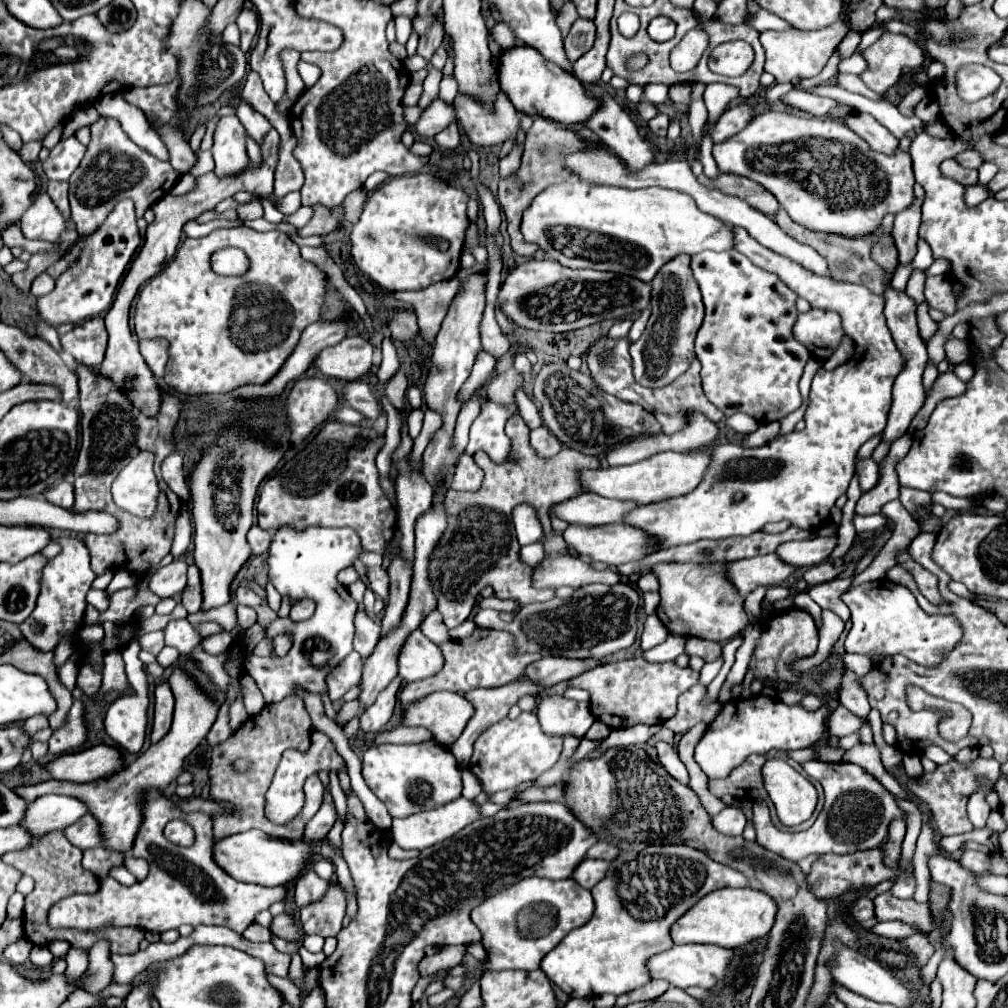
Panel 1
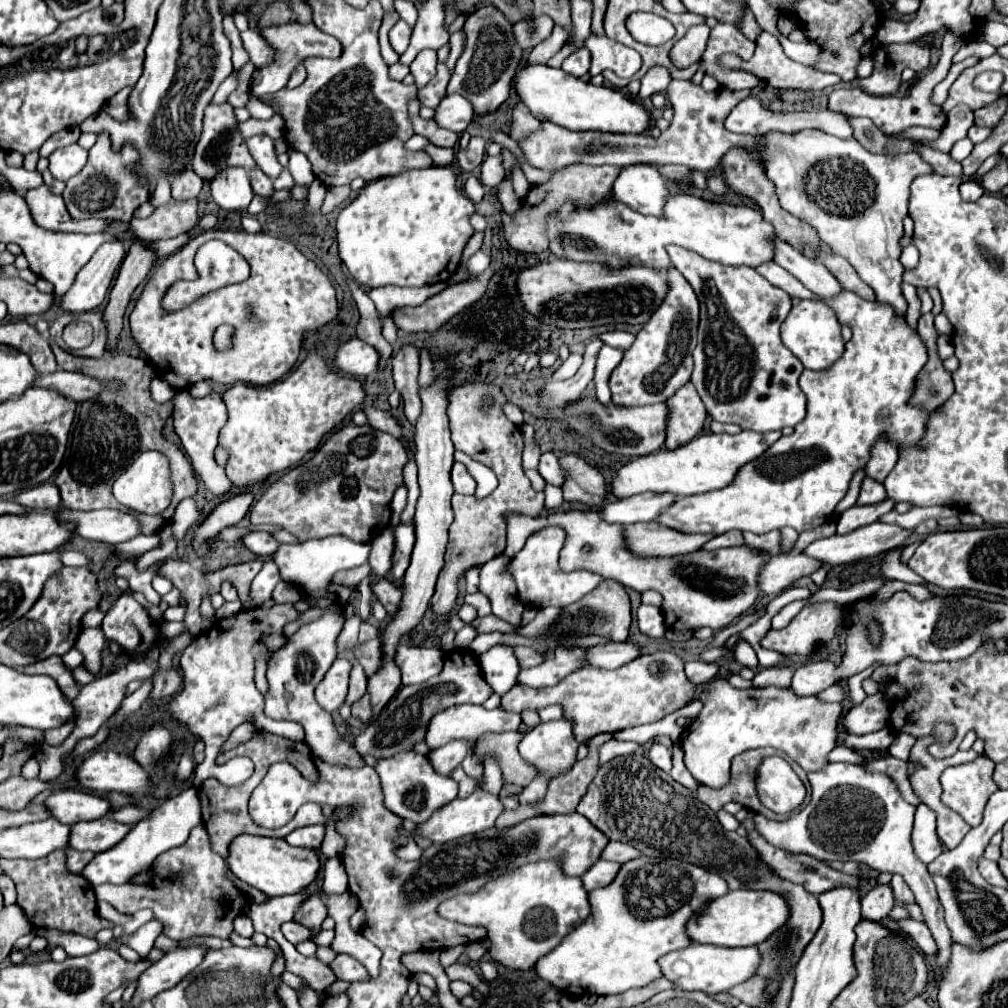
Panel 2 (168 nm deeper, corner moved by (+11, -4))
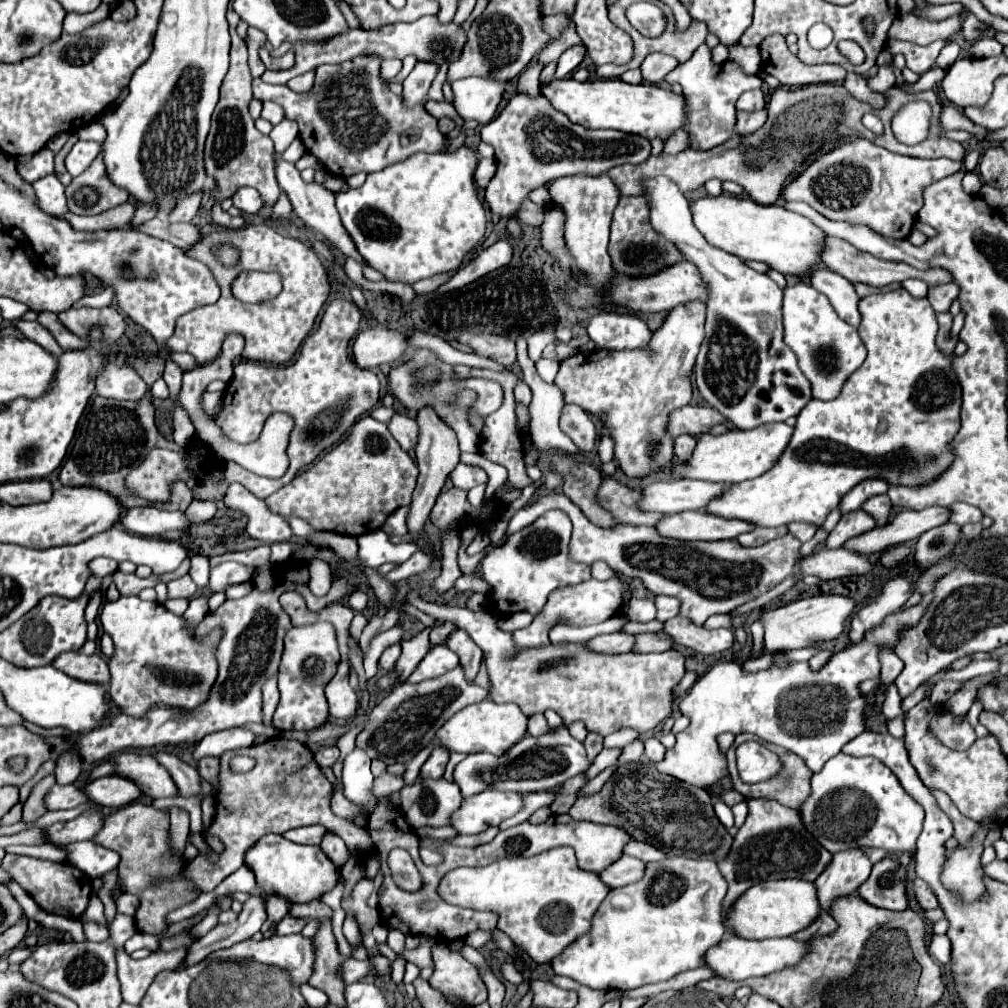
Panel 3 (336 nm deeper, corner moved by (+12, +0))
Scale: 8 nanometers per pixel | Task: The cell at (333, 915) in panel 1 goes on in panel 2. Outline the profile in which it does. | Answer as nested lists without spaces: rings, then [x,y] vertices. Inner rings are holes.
[[[295,921],[285,923],[281,929],[283,929],[283,935],[285,935],[293,945],[297,945],[297,943],[307,941],[307,939],[311,939],[311,937],[313,937],[311,929],[307,929],[305,925],[299,925],[299,923],[295,923]]]

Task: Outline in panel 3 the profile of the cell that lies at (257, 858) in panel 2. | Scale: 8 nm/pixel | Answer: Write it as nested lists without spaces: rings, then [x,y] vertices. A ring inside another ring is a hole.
[[[282,835],[262,837],[246,853],[246,865],[254,871],[258,887],[262,887],[270,895],[286,897],[290,903],[308,903],[320,899],[324,893],[332,891],[340,879],[336,865],[326,857],[320,847],[298,845],[286,841]]]

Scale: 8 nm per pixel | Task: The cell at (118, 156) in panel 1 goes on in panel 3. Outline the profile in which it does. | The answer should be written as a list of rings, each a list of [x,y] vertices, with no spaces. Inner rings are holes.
[[[98,155],[82,175],[72,179],[66,187],[66,197],[68,209],[76,215],[98,215],[130,199],[124,189],[114,187],[108,179],[102,155]]]

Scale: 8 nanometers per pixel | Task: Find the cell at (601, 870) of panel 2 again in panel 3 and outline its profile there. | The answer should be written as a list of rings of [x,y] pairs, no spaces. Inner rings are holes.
[[[622,855],[616,863],[612,863],[608,869],[604,869],[600,873],[600,877],[606,885],[616,889],[616,887],[634,883],[634,881],[640,881],[644,869],[646,869],[646,863],[642,863],[640,859],[630,857],[630,855]]]

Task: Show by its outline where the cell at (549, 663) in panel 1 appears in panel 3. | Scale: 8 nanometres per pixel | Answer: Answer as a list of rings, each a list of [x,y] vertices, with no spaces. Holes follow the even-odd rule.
[[[658,631],[658,633],[636,635],[634,651],[636,653],[650,653],[650,651],[668,651],[670,647],[674,647],[674,639],[668,633]]]

